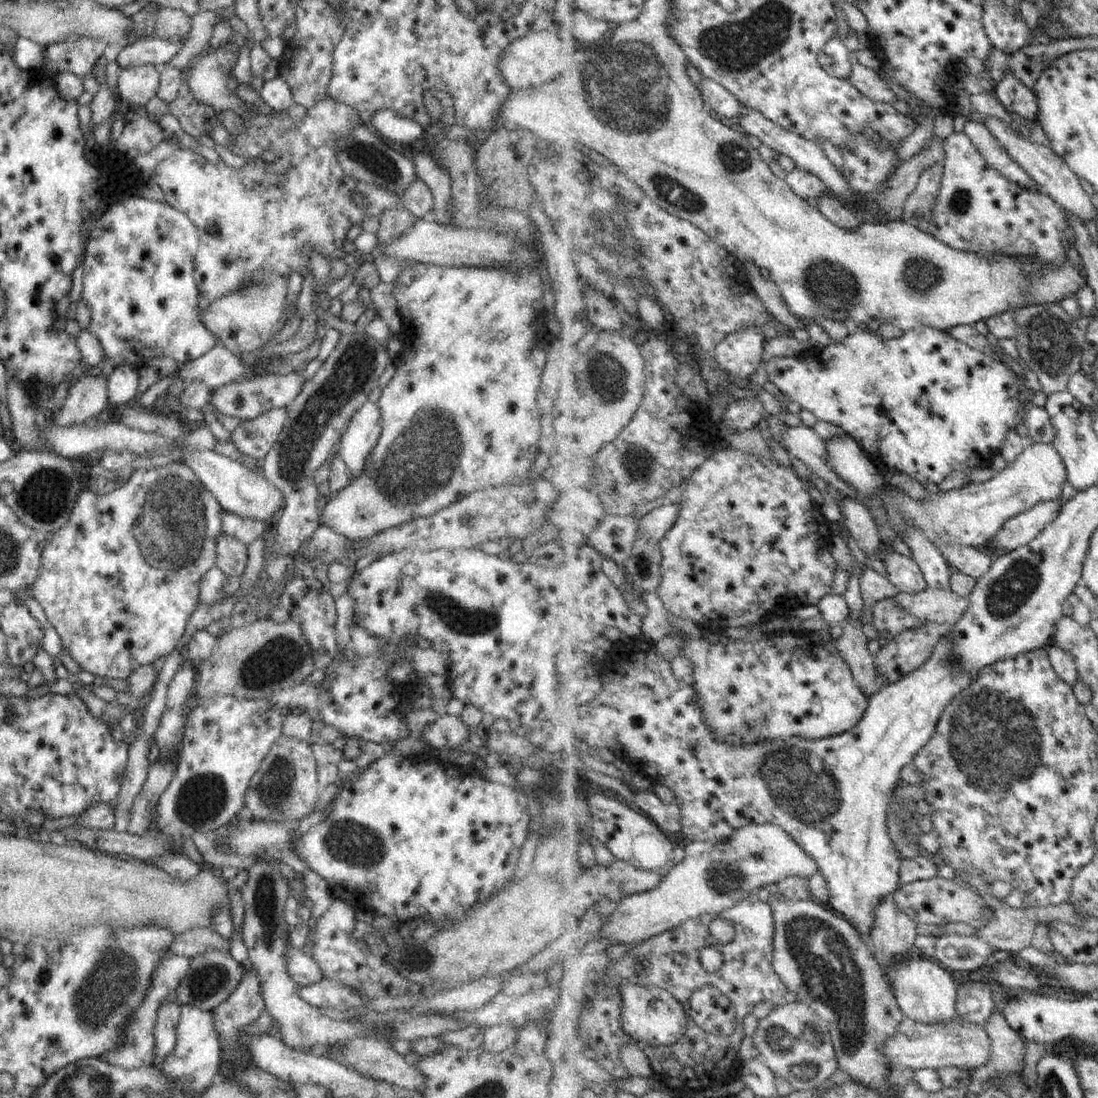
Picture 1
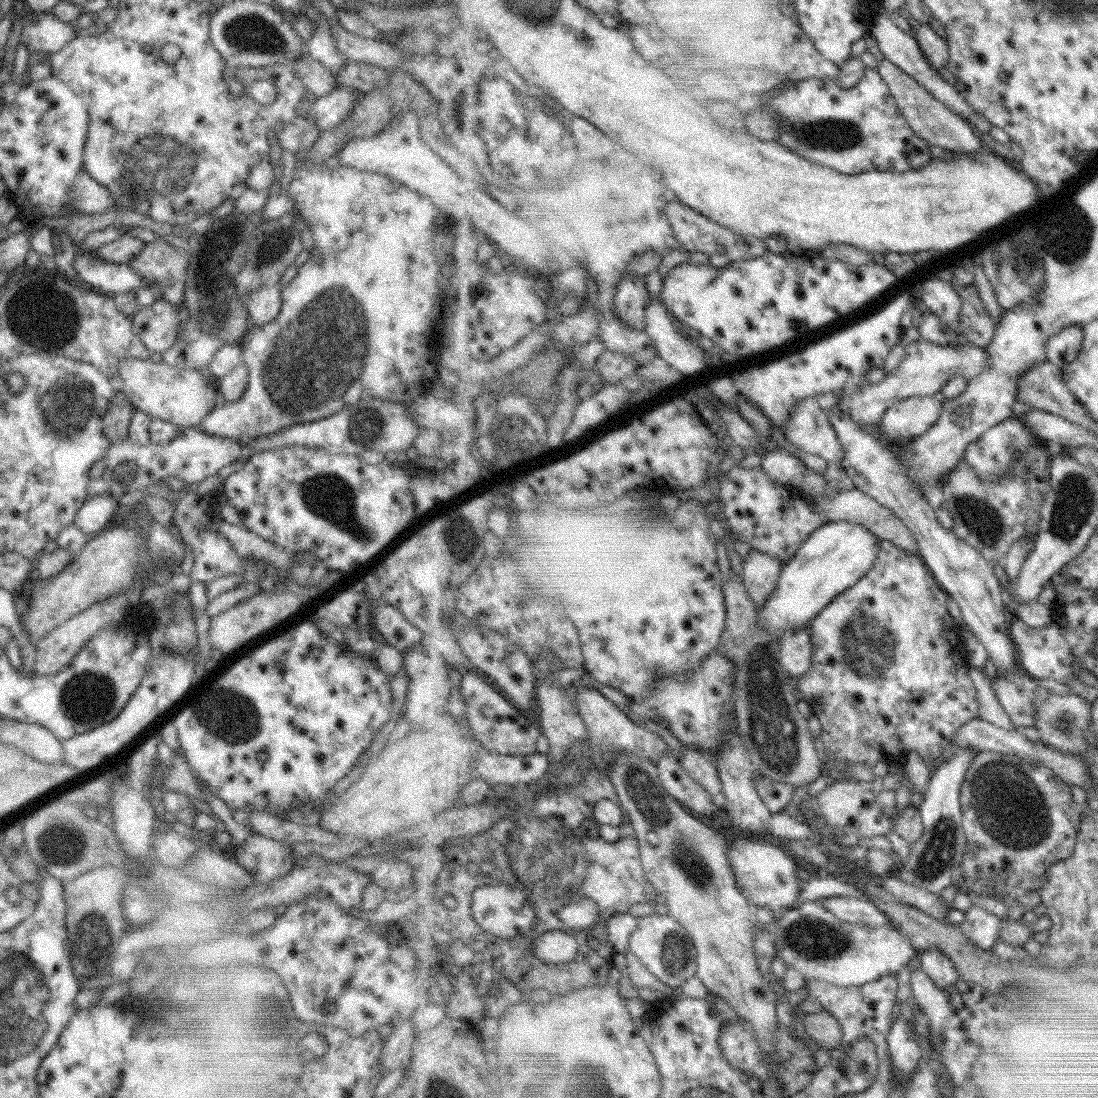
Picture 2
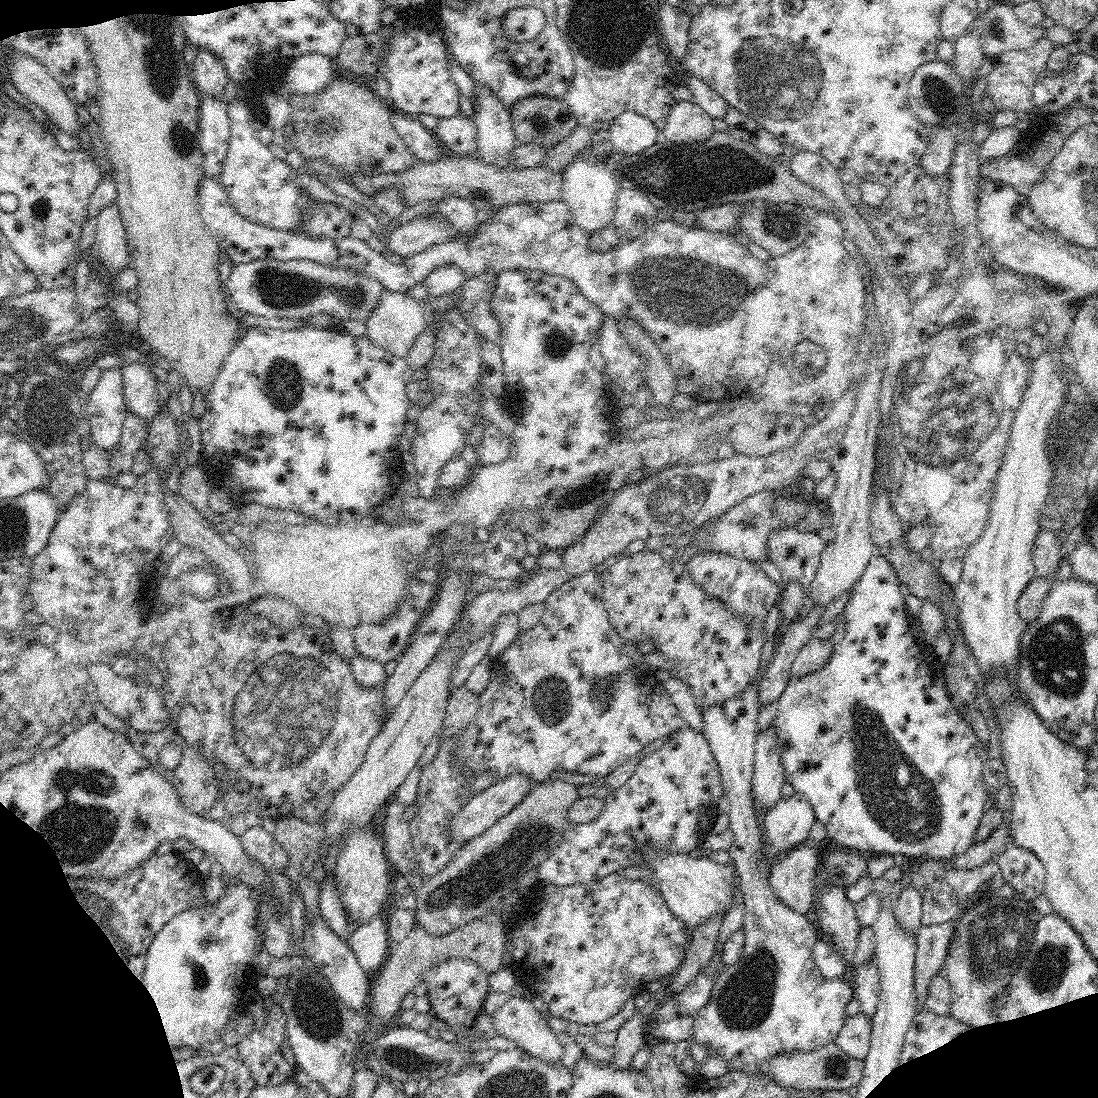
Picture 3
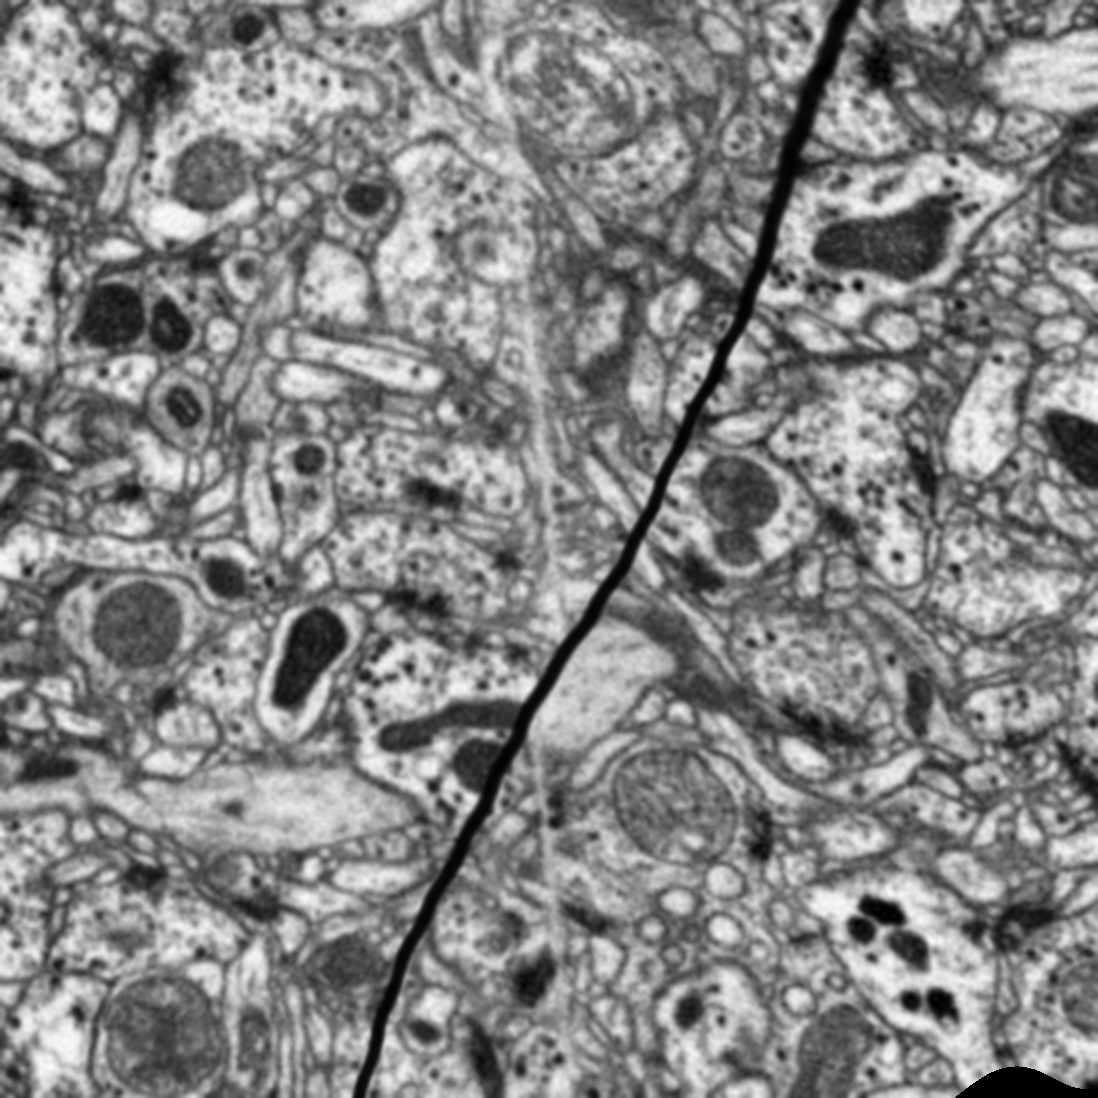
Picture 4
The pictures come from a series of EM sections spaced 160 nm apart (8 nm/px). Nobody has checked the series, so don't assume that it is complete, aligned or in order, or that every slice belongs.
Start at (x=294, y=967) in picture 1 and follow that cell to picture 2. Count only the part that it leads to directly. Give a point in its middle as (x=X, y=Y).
(x=170, y=850)

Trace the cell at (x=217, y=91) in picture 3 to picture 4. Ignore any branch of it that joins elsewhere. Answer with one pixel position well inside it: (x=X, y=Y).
(x=24, y=712)

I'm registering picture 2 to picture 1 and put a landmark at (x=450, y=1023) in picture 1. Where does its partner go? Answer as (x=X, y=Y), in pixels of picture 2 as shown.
(x=304, y=899)

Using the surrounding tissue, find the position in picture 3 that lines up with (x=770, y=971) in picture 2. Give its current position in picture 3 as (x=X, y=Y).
(x=263, y=951)

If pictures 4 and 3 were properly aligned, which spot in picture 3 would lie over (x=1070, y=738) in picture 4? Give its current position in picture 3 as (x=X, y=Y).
(x=458, y=1068)

